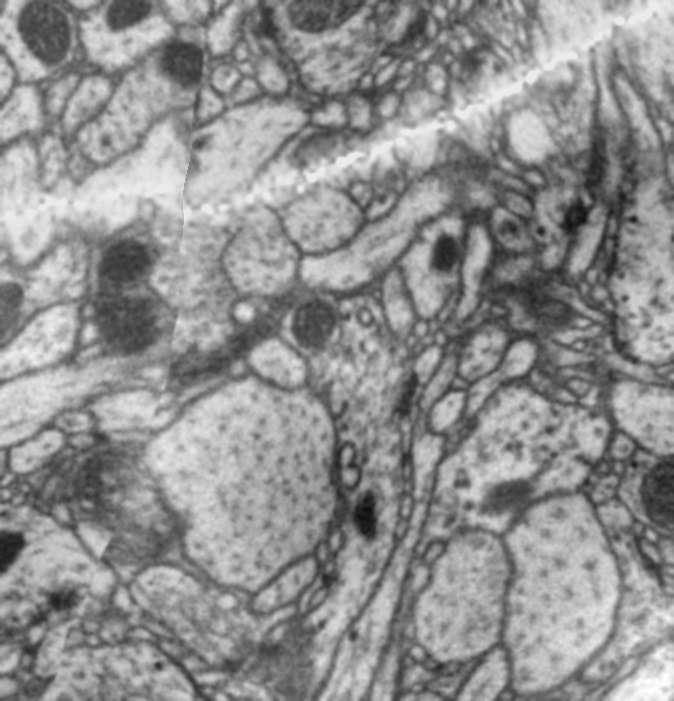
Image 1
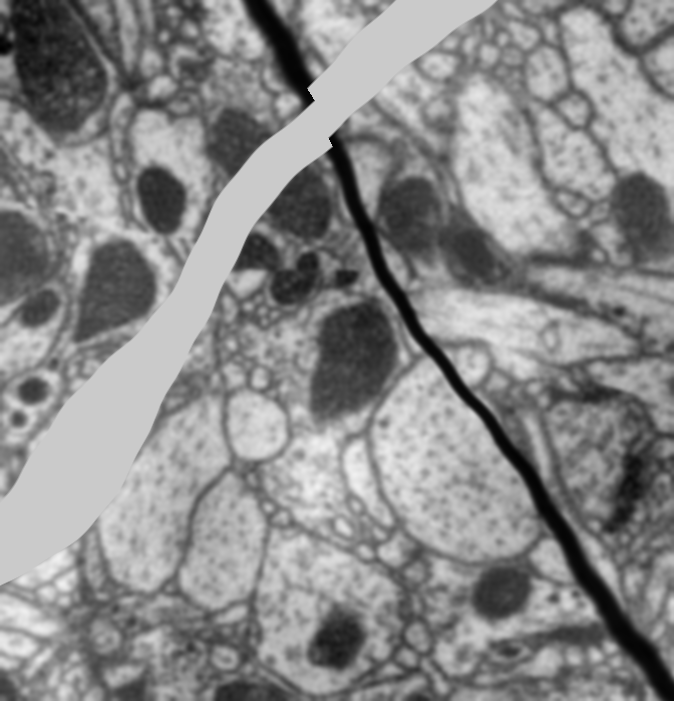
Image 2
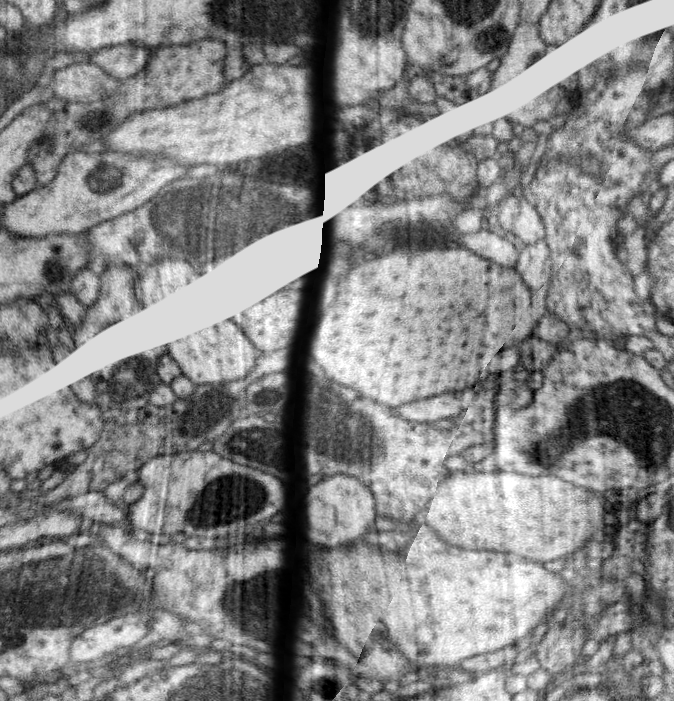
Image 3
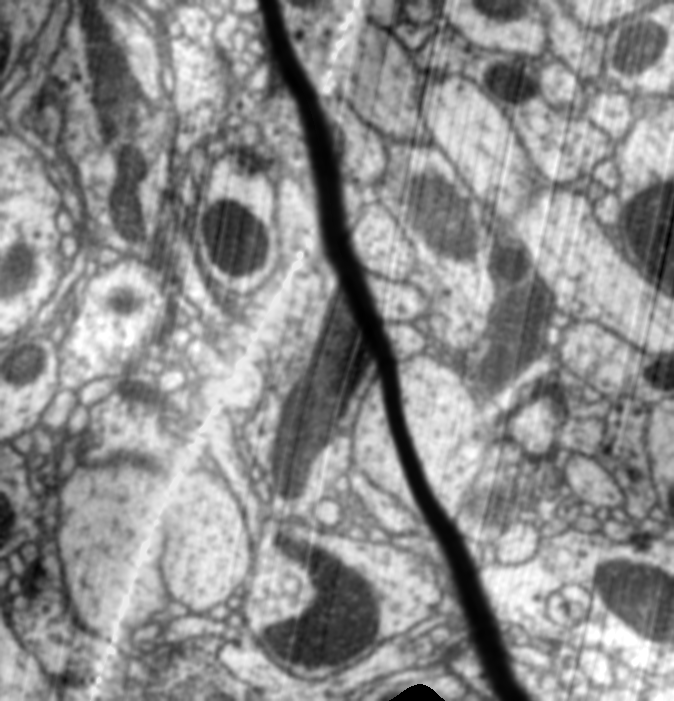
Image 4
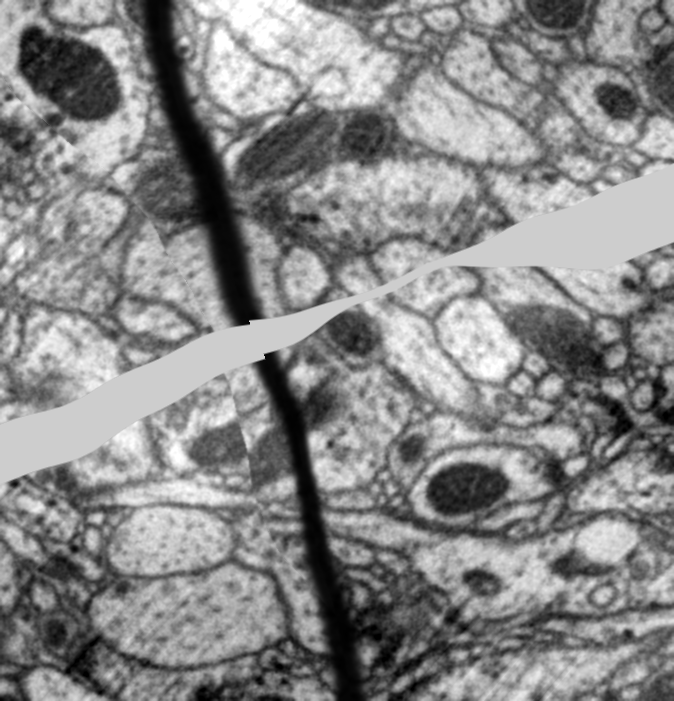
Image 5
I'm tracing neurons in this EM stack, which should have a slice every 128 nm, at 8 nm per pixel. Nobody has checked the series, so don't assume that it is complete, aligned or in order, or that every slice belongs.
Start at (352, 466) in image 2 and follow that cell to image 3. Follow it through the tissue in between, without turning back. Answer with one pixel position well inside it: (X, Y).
(426, 410)

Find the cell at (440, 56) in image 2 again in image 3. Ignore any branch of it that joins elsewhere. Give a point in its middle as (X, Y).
(182, 73)

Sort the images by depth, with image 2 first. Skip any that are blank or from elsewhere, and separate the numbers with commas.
2, 3, 4, 5, 1

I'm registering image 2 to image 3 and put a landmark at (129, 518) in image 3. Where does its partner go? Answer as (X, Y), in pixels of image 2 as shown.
(148, 112)

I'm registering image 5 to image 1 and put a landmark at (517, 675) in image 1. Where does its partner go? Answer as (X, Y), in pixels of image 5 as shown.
(87, 597)

